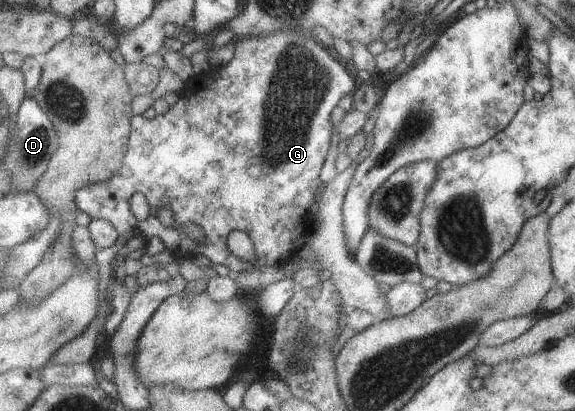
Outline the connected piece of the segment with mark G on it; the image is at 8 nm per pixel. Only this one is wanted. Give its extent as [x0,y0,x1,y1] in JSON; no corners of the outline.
[76,31,357,275]

